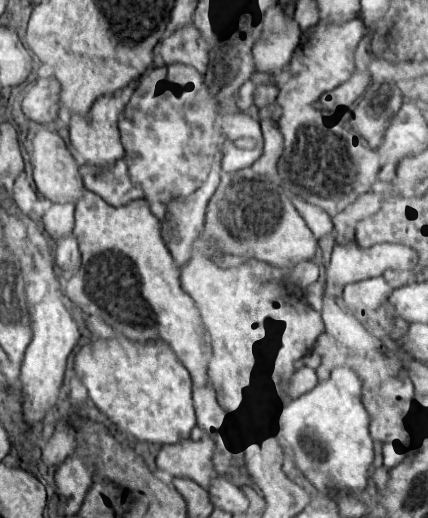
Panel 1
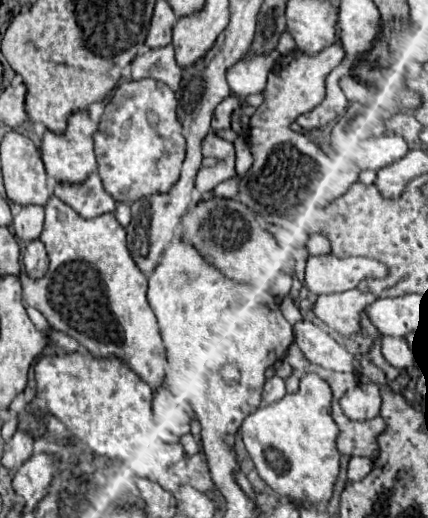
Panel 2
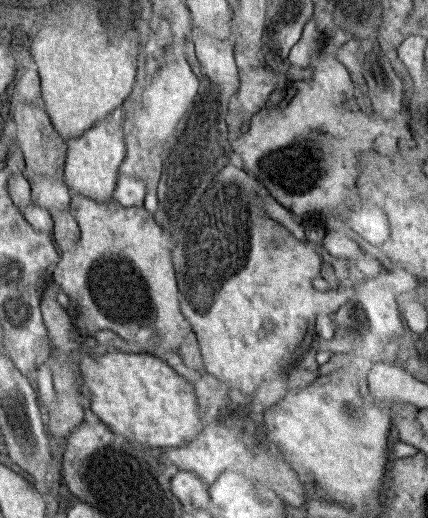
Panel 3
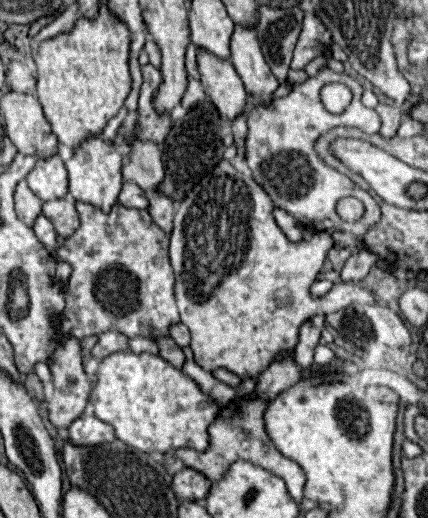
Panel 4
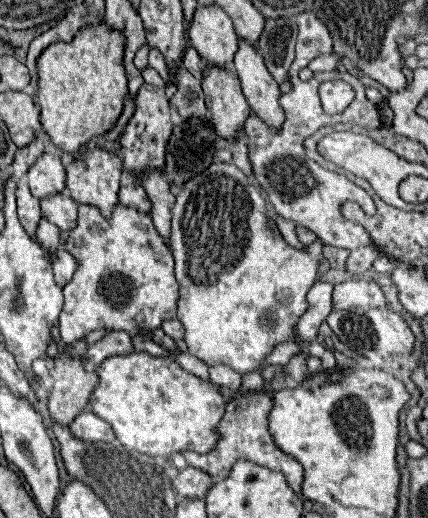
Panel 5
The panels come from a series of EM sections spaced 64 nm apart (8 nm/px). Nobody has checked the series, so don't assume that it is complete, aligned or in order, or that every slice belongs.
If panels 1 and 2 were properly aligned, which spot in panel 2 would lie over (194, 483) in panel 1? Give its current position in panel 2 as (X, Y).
(157, 486)

